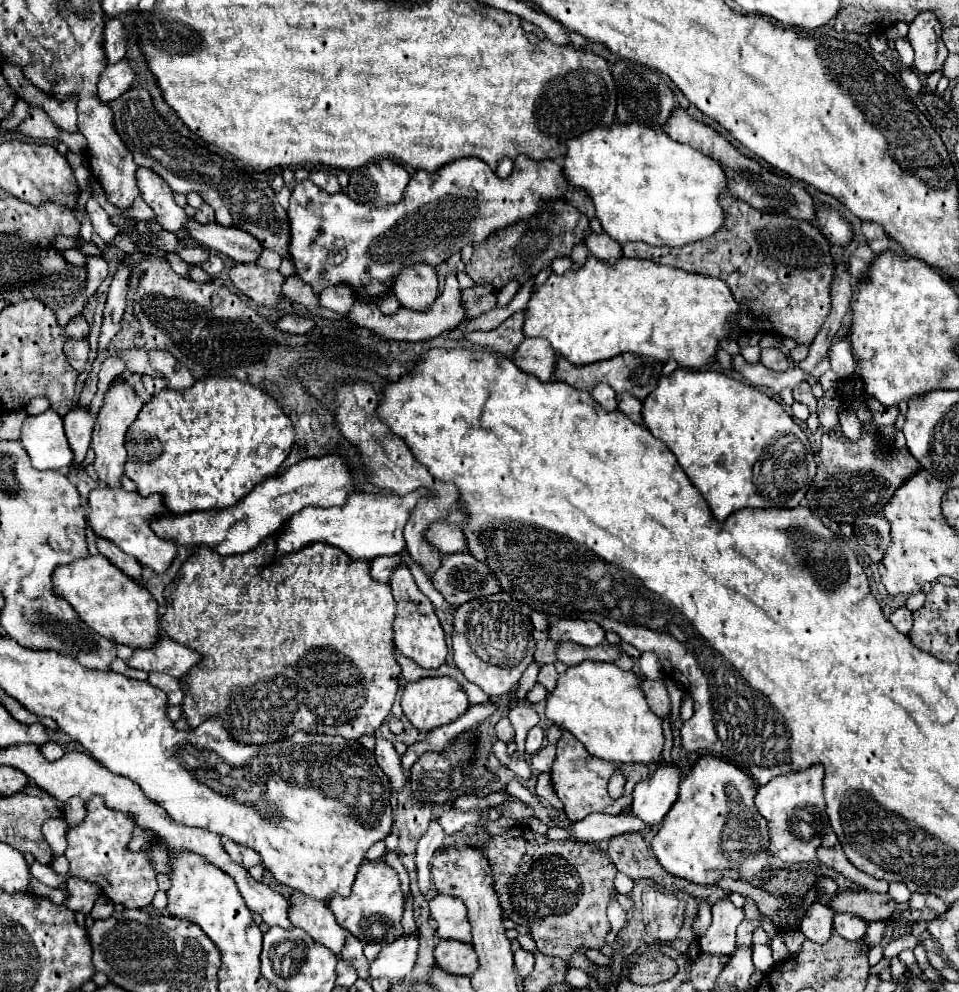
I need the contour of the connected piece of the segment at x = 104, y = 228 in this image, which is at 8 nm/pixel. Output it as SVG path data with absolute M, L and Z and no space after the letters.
M89 200L85 208L87 208L87 212L89 212L89 218L91 218L91 222L93 222L95 232L97 232L105 242L111 242L117 234L121 234L121 228L111 222L111 218L109 218L109 216L105 214L105 210L97 204L97 200Z

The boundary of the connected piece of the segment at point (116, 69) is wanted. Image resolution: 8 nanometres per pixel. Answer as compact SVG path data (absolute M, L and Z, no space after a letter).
M123 58L117 64L109 64L103 70L101 80L97 84L101 102L113 102L125 90L129 90L133 82L135 82L135 66L133 66L131 60Z

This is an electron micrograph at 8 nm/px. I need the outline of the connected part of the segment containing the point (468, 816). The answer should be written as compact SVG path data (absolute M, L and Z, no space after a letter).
M481 810L471 812L443 812L439 816L439 826L445 830L445 834L455 834L463 830L469 824L477 824L481 820Z

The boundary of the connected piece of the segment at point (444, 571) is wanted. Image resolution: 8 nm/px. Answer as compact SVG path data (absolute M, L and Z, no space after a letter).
M469 552L447 554L437 574L433 574L433 586L451 606L461 606L473 598L501 592L497 574Z

